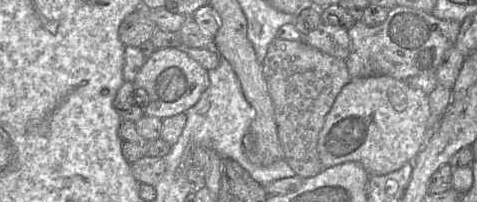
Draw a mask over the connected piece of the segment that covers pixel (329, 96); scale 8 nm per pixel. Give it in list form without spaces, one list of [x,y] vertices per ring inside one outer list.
[[[323,23],[303,39],[275,38],[261,65],[284,159],[297,175],[308,179],[325,169],[318,152],[319,133],[337,95],[352,78],[344,61],[350,53],[350,38],[344,27]]]

